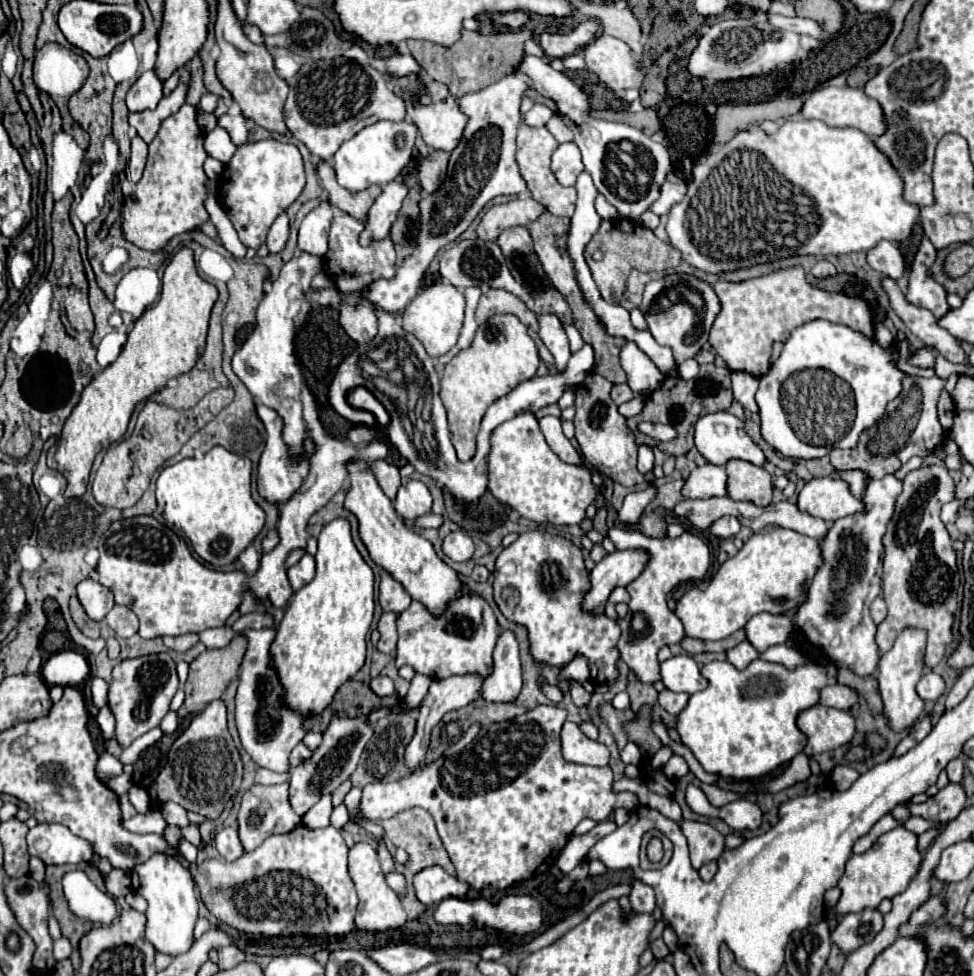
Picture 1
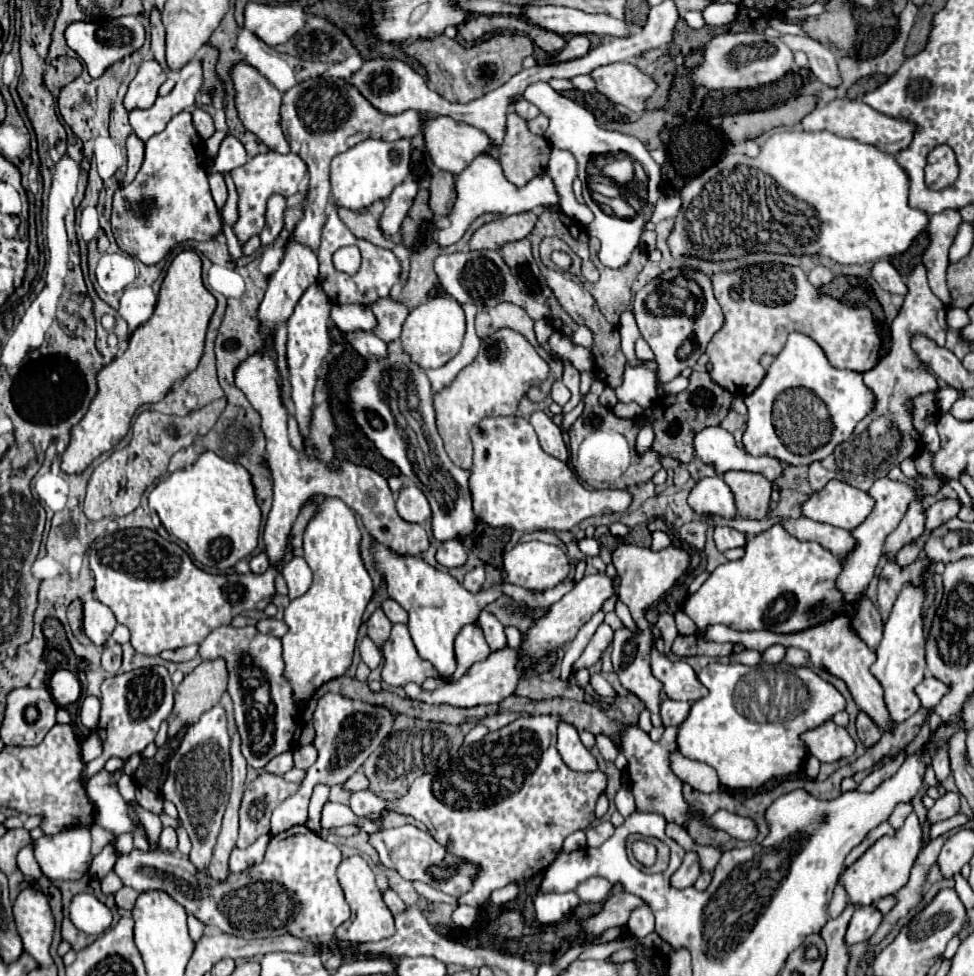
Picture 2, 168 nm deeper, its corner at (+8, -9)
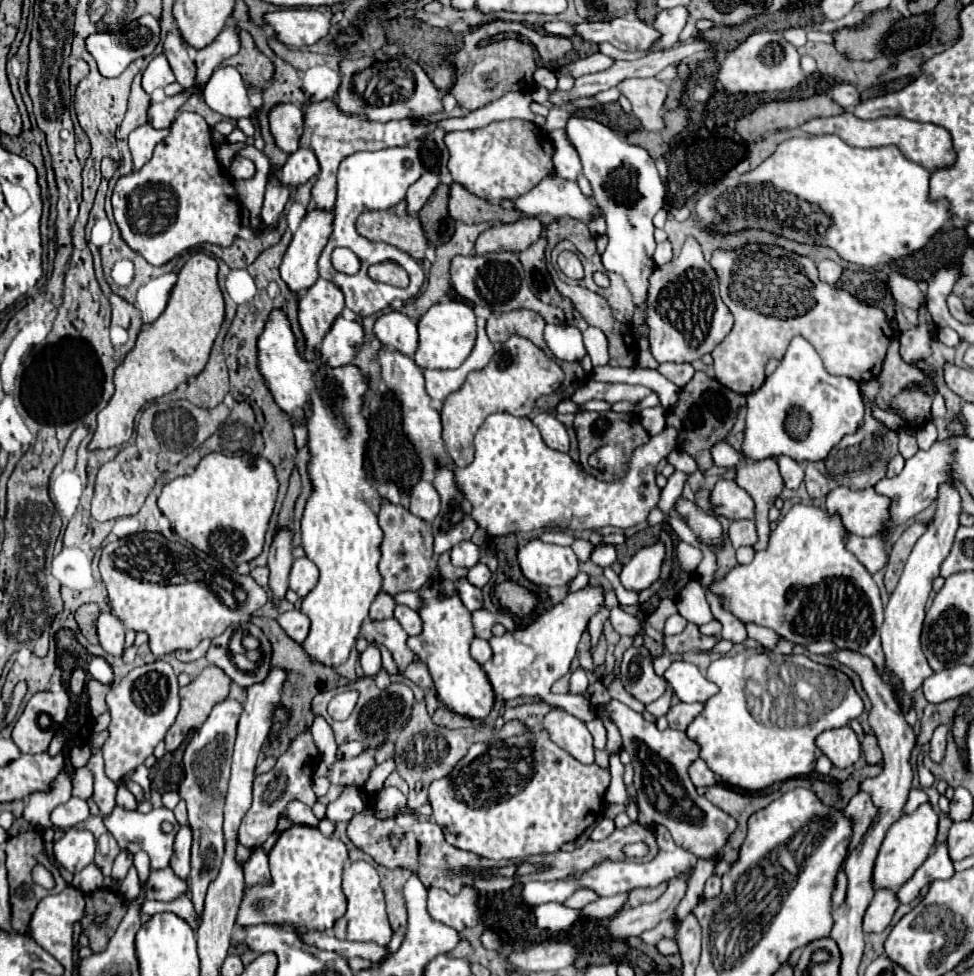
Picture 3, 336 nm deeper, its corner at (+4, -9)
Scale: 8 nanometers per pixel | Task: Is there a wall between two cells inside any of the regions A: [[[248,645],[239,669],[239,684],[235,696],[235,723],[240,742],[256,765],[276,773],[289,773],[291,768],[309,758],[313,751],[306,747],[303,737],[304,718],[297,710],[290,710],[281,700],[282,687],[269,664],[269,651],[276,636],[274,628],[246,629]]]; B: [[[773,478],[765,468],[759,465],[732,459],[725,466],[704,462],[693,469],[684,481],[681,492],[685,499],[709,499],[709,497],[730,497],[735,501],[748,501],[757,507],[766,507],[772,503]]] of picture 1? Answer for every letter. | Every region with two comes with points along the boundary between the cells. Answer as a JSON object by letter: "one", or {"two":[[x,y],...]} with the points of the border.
{"A":{"two":[[301,742],[288,755],[288,762],[291,767]]},"B":{"two":[[725,466],[726,481],[727,495]]}}

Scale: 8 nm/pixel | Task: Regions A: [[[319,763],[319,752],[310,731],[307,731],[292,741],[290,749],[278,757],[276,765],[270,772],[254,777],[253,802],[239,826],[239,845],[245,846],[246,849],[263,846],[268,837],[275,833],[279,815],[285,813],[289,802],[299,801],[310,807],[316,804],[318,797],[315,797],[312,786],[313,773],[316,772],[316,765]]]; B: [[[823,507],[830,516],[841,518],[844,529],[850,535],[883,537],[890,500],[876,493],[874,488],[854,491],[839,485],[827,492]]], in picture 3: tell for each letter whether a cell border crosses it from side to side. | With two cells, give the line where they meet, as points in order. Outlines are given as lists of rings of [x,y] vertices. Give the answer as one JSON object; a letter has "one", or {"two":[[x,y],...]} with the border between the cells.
{"A":"one","B":"one"}

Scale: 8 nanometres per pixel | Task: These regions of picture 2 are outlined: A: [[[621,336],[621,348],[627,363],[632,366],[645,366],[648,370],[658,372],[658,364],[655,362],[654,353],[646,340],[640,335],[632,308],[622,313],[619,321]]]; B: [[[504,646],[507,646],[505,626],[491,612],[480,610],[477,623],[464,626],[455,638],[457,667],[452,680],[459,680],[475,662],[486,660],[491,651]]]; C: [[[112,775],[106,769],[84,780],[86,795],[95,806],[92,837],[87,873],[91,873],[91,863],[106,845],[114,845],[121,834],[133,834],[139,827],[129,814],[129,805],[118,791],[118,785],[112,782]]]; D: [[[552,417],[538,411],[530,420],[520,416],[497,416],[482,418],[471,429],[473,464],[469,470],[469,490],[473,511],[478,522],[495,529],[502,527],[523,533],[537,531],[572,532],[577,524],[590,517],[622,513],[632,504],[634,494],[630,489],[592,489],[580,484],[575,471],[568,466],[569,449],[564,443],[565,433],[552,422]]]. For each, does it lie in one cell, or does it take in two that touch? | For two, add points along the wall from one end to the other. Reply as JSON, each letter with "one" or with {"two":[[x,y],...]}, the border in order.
{"A":{"two":[[641,337],[634,342],[634,353],[641,359],[653,359]]},"B":{"two":[[477,622],[483,638],[491,650]]},"C":{"two":[[94,823],[107,829],[115,838]]},"D":{"two":[[529,420],[539,445],[547,453],[567,461]]}}

